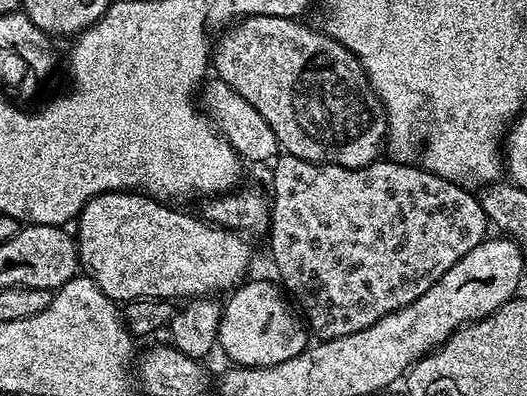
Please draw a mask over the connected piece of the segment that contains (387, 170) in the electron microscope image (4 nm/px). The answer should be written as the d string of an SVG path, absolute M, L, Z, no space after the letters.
M281 152L277 156L272 169L272 193L270 192L270 234L272 233L272 261L276 264L279 284L285 294L294 302L295 308L302 314L307 328L313 338L329 341L342 335L354 335L354 331L362 331L362 327L370 327L370 323L378 323L386 315L414 303L418 295L426 295L462 255L474 251L480 241L485 240L490 229L486 211L482 211L479 196L469 191L463 184L447 181L420 168L415 163L401 163L391 159L377 159L361 169L351 169L341 165L325 165L322 161L307 161L294 155Z

